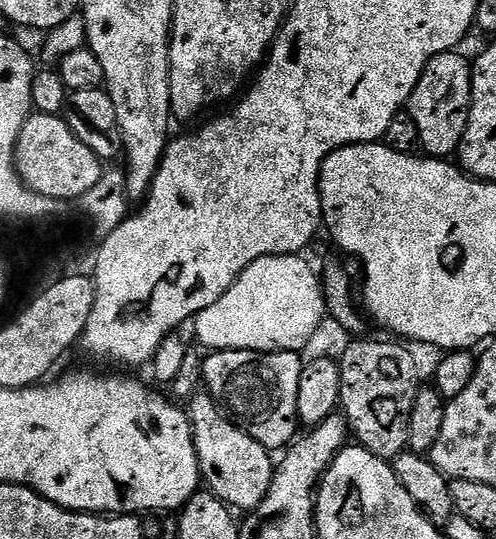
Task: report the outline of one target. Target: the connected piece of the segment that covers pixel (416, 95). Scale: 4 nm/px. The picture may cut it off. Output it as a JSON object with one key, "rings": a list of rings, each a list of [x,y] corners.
{"rings":[[[460,51],[434,55],[410,95],[406,111],[418,126],[420,149],[429,157],[448,159],[459,150],[472,106],[472,65]]]}

